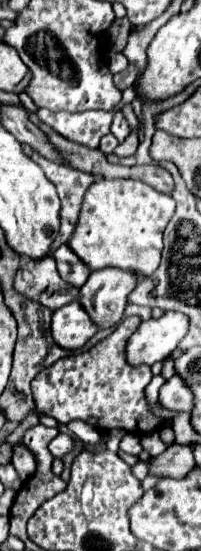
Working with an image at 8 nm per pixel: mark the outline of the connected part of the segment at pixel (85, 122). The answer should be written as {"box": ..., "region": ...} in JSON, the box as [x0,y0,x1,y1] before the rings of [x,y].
{"box":[36,108,116,148],"region":[[[38,108],[36,116],[44,122],[50,124],[60,136],[80,142],[88,148],[98,148],[100,138],[110,132],[110,122],[116,110],[110,110],[108,114],[104,112],[52,112],[48,108]]]}

